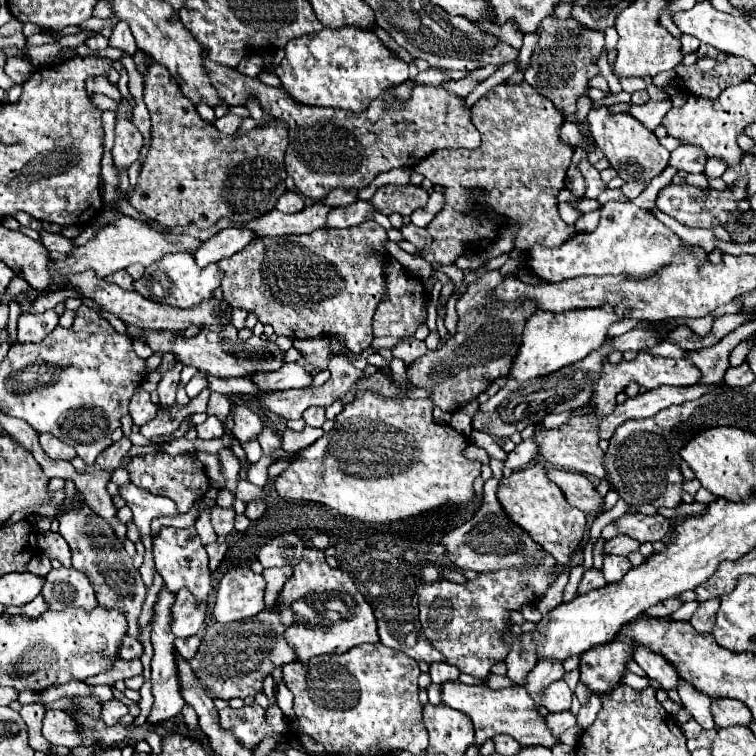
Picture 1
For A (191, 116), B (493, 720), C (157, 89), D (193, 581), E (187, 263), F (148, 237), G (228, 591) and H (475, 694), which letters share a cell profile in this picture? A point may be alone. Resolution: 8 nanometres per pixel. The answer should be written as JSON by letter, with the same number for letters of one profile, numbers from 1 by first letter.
{"A":1,"B":2,"C":1,"D":3,"E":4,"F":5,"G":6,"H":2}

